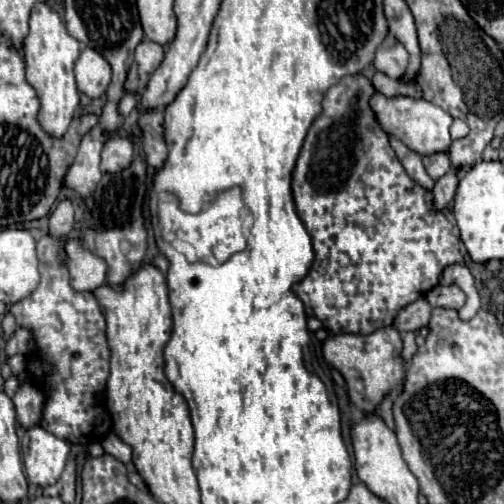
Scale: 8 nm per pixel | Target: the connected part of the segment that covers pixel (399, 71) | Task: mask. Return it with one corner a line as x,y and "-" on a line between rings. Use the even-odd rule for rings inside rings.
388,33
384,43
376,49
374,67
392,79
400,79
404,75
408,67
408,51
392,33

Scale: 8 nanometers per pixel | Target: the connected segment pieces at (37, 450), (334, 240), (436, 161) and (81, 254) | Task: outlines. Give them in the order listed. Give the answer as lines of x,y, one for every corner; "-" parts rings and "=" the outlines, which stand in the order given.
34,425
22,437
22,459
26,475
32,483
46,487
58,481
68,459
70,445
42,427
=
354,75
354,77
344,77
340,83
336,83
334,87
328,89
324,101
322,101
322,115
312,123
308,135
306,135
306,141
304,141
304,147
300,151
300,157
296,161
296,169
294,169
294,175
292,175
292,193
294,193
294,203
296,203
296,211
302,219
302,223
306,225
310,237
312,237
312,245
314,245
314,251
316,251
316,259
314,259
314,265
312,269
308,271
308,275
296,283
292,287
292,291
298,295
298,299
304,303
304,309
310,317
316,317
322,321
322,325
332,331
332,333
372,333
380,327
388,327
392,325
394,317
398,315
400,309
404,309
406,305
410,305
412,301
416,301
418,297
426,295
432,287
438,285
438,279
444,271
444,267
452,265
452,263
464,263
462,259
462,253
460,253
460,237
454,235
454,227
452,223
442,215
432,215
432,203
430,203
430,197
428,193
408,177
408,173
404,171
404,167
400,165
400,161
396,159
390,143
388,143
388,133
380,127
378,119
376,119
376,113
372,111
370,107
370,99
372,95
376,93
374,85
370,79
366,79
364,75
=
436,153
436,155
430,155
430,157
424,157
424,167
426,167
426,171
428,171
428,175
432,179
444,177
448,173
450,165
452,163
450,163
446,153
=
68,241
66,253
70,257
70,285
76,291
94,293
98,287
106,283
106,263
100,257
82,249
78,241

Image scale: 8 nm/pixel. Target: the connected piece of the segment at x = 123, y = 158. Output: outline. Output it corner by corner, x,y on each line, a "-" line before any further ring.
110,137
102,147
100,169
104,173
118,173
124,167
128,167
128,163
132,163
132,157
134,145
128,137

